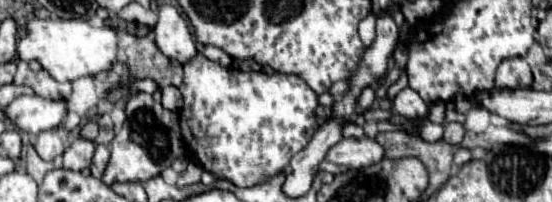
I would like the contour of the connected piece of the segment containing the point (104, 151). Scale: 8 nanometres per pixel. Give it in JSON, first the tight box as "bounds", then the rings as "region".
{"bounds":[90,145,110,179],"region":[[[98,145],[96,147],[96,153],[92,157],[92,165],[90,165],[90,171],[92,171],[92,177],[100,179],[104,175],[104,169],[108,165],[108,157],[110,157],[110,151],[106,145]]]}

